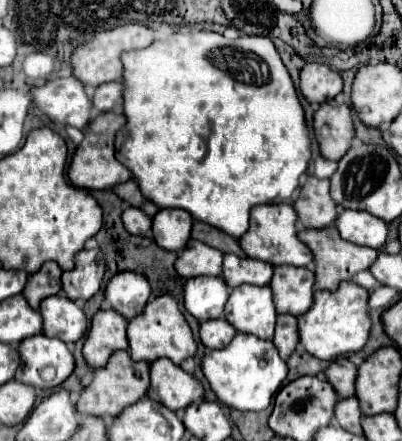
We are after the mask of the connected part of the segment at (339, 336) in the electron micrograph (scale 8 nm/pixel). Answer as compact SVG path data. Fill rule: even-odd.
M341 282L339 288L333 292L315 292L313 306L305 314L297 316L299 342L305 346L309 354L313 354L319 360L333 360L337 356L345 356L347 352L361 350L371 330L367 300L369 292L355 282Z

